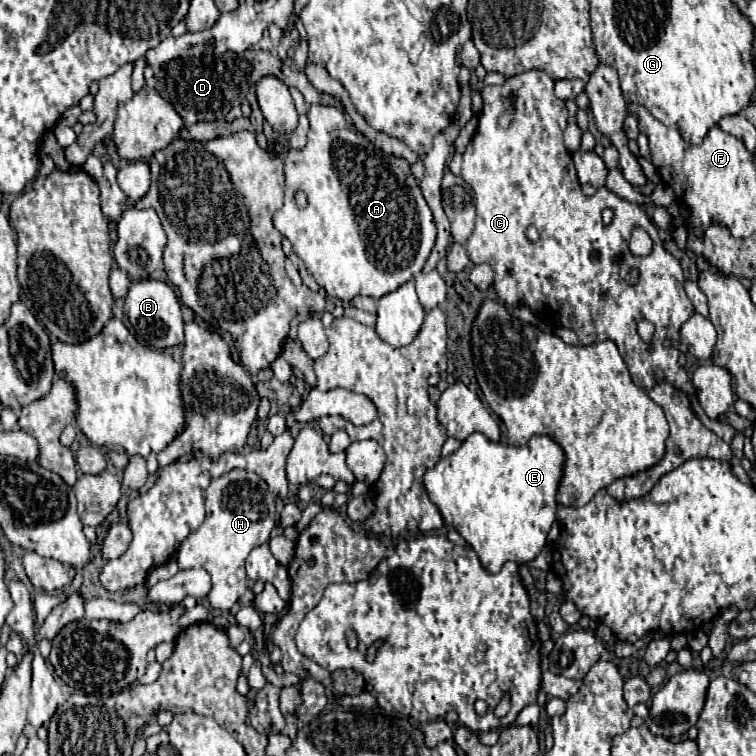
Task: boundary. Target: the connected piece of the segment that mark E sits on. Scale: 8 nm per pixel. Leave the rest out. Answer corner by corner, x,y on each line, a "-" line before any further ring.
470,434
462,446
450,454
442,456
440,462
424,474
424,486
430,500
438,506
446,526
452,526
480,556
482,566
496,574
504,562
512,560
518,564
528,564
534,560
546,544
546,534
556,520
556,492
562,478
564,452
546,434
532,436
526,446
508,446
488,440
484,434

